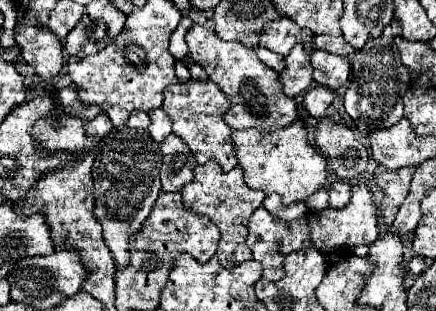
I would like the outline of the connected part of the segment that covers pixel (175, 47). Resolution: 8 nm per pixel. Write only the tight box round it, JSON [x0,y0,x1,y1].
[170,19,190,61]

